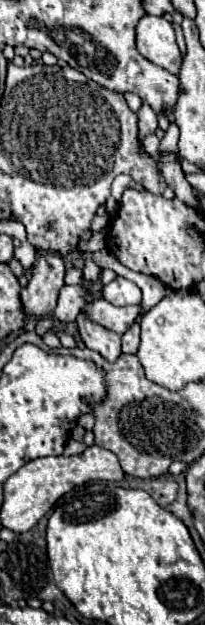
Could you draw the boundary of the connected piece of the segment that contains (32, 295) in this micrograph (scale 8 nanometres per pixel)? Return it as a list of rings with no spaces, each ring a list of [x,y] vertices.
[[[40,253],[28,285],[20,291],[22,309],[32,317],[48,317],[56,309],[58,291],[64,285],[64,261],[58,253]]]

